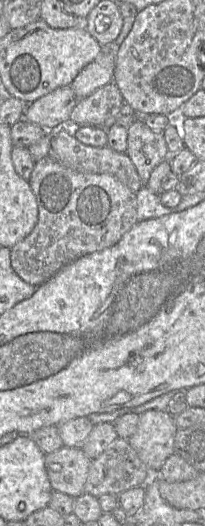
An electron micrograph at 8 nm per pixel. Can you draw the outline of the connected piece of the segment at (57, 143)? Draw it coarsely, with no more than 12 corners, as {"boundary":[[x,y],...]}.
{"boundary":[[67,125],[51,133],[50,156],[84,174],[143,186],[126,153],[81,143]]}

